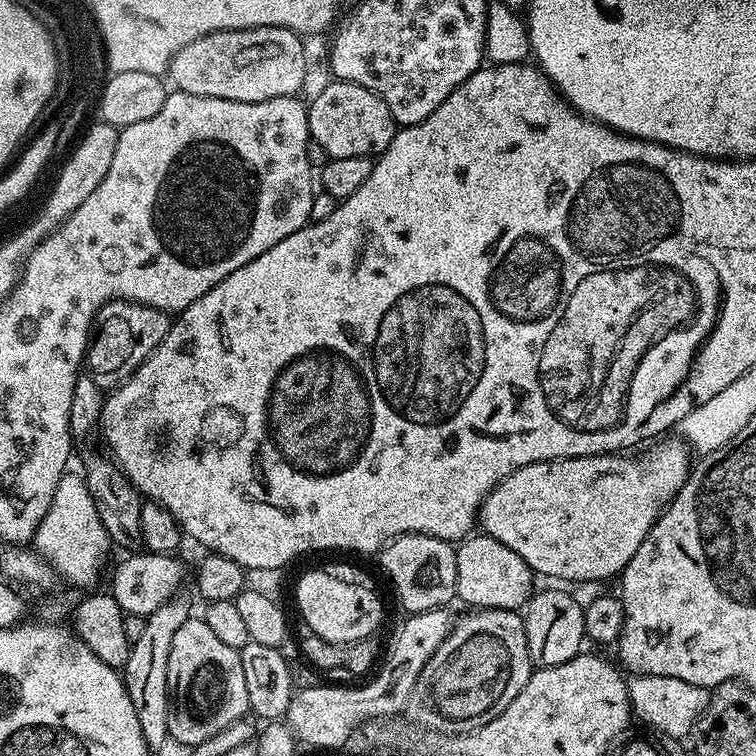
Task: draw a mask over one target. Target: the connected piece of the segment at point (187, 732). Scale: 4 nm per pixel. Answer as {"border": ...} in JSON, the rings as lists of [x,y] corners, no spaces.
{"border":[[[203,618],[188,619],[178,627],[170,647],[168,688],[168,735],[180,744],[202,744],[245,719],[249,711],[240,653],[226,646],[226,642],[222,642],[210,626],[206,626]]]}

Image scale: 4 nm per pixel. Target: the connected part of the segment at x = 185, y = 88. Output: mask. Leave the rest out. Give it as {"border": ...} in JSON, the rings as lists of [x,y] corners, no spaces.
{"border":[[[262,26],[261,28],[239,28],[229,32],[211,32],[187,44],[168,65],[167,75],[177,89],[195,96],[222,98],[234,102],[266,102],[270,98],[296,96],[308,76],[308,60],[304,57],[304,44],[299,35],[289,28]]]}

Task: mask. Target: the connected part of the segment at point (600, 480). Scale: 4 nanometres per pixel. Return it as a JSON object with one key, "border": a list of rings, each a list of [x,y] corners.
{"border":[[[661,439],[661,444],[653,443],[649,452],[641,454],[637,460],[631,460],[628,454],[605,454],[602,456],[575,456],[569,460],[539,460],[530,466],[522,466],[518,470],[514,470],[514,474],[510,474],[504,479],[491,494],[480,503],[480,511],[478,513],[478,524],[483,535],[494,538],[498,542],[502,542],[502,546],[510,546],[510,550],[514,550],[514,554],[518,554],[518,558],[522,558],[537,577],[553,576],[553,581],[564,582],[560,580],[608,580],[619,577],[625,566],[630,562],[630,558],[634,558],[634,554],[638,550],[638,546],[646,538],[646,534],[651,530],[652,525],[656,523],[657,516],[660,515],[662,509],[671,501],[672,497],[679,492],[680,487],[684,485],[688,479],[690,471],[690,460],[688,464],[689,449],[686,447],[683,439],[676,440]]]}

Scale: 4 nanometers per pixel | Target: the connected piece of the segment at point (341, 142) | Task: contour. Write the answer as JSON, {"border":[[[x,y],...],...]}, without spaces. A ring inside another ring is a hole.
{"border":[[[333,79],[316,97],[308,109],[309,137],[325,152],[325,157],[341,160],[355,156],[375,157],[386,150],[396,136],[398,125],[386,102],[366,86]]]}

